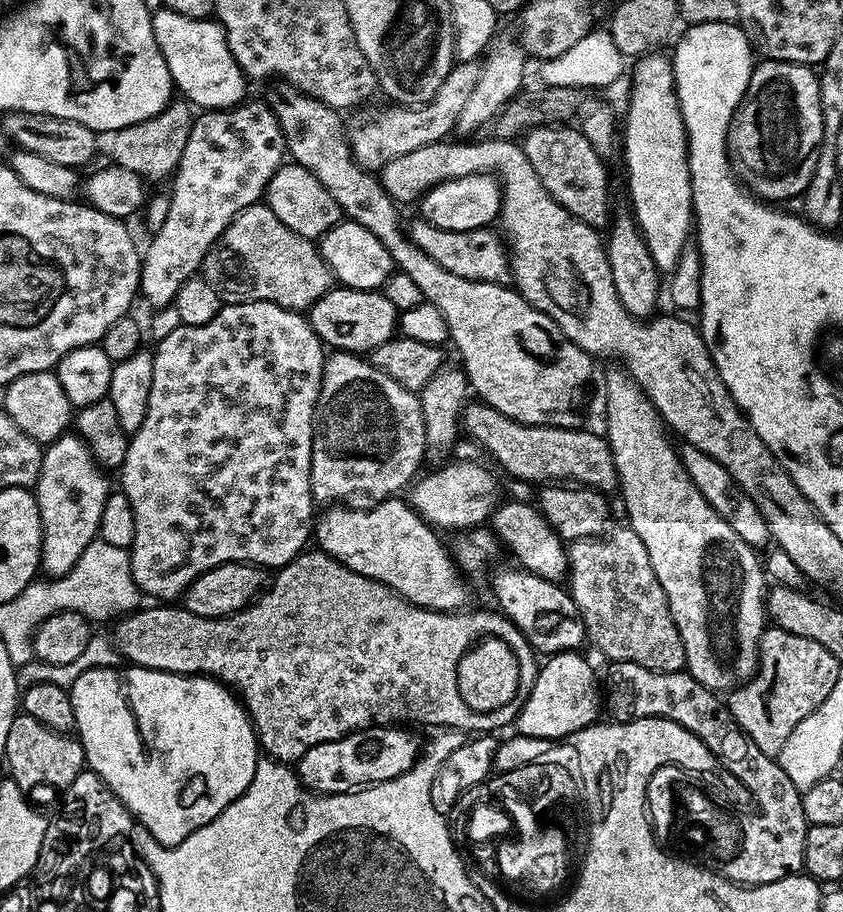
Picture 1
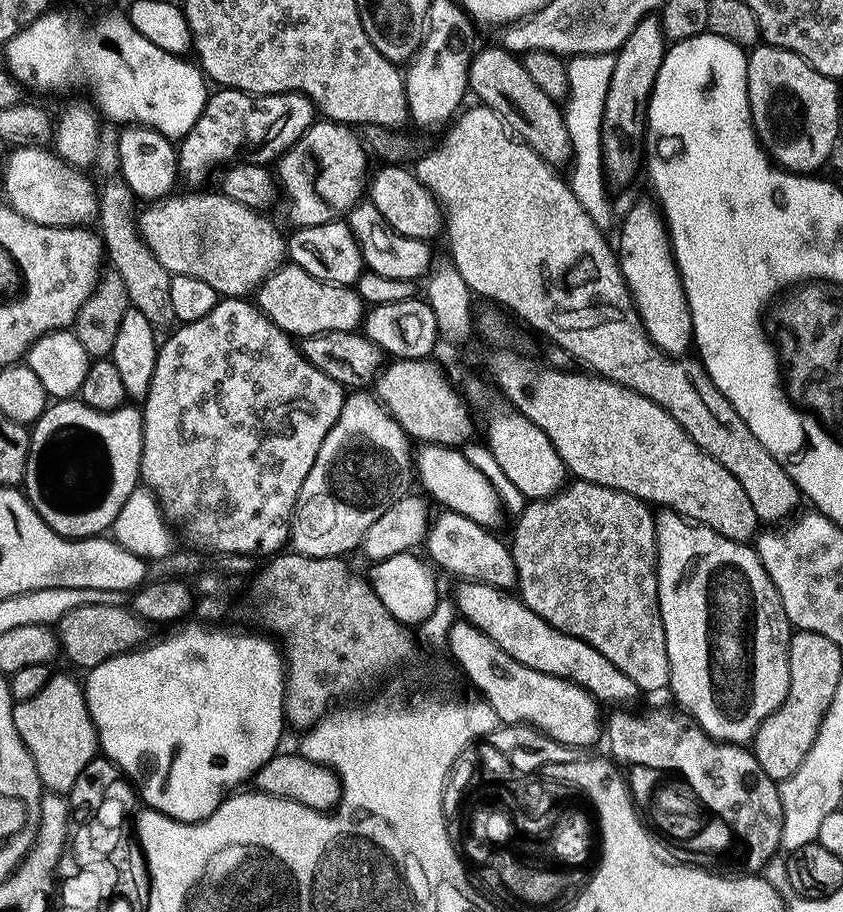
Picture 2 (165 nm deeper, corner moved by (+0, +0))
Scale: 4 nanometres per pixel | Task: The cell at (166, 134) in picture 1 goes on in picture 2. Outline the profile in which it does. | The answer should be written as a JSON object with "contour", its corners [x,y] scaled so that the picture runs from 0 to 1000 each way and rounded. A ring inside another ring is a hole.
{"contour":[[[136,196],[125,206],[120,205],[116,211],[116,258],[123,264],[127,288],[133,288],[129,289],[132,297],[139,298],[145,305],[145,310],[149,313],[153,334],[163,338],[181,360],[193,362],[198,355],[210,354],[206,334],[202,331],[202,309],[205,299],[199,298],[197,292],[192,292],[192,287],[187,287],[187,283],[183,283],[183,279],[171,269],[164,249],[163,220],[157,209],[148,204],[146,196]]]}

